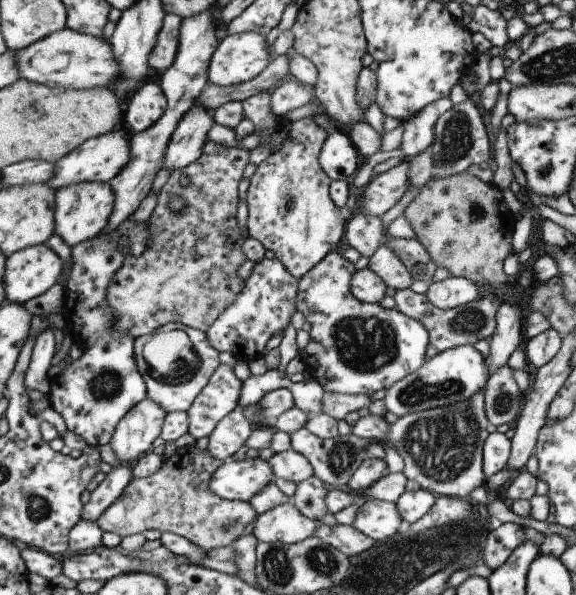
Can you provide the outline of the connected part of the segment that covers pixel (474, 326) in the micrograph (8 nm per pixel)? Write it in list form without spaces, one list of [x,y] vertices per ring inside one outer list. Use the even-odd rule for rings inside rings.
[[[409,288],[396,290],[393,299],[396,310],[415,321],[421,322],[424,328],[428,330],[433,349],[438,353],[465,344],[472,345],[479,339],[487,341],[496,328],[495,312],[503,304],[502,299],[495,294],[491,294],[490,290],[486,290],[482,296],[473,298],[469,303],[444,310],[435,307],[426,298],[425,294],[415,293]]]

